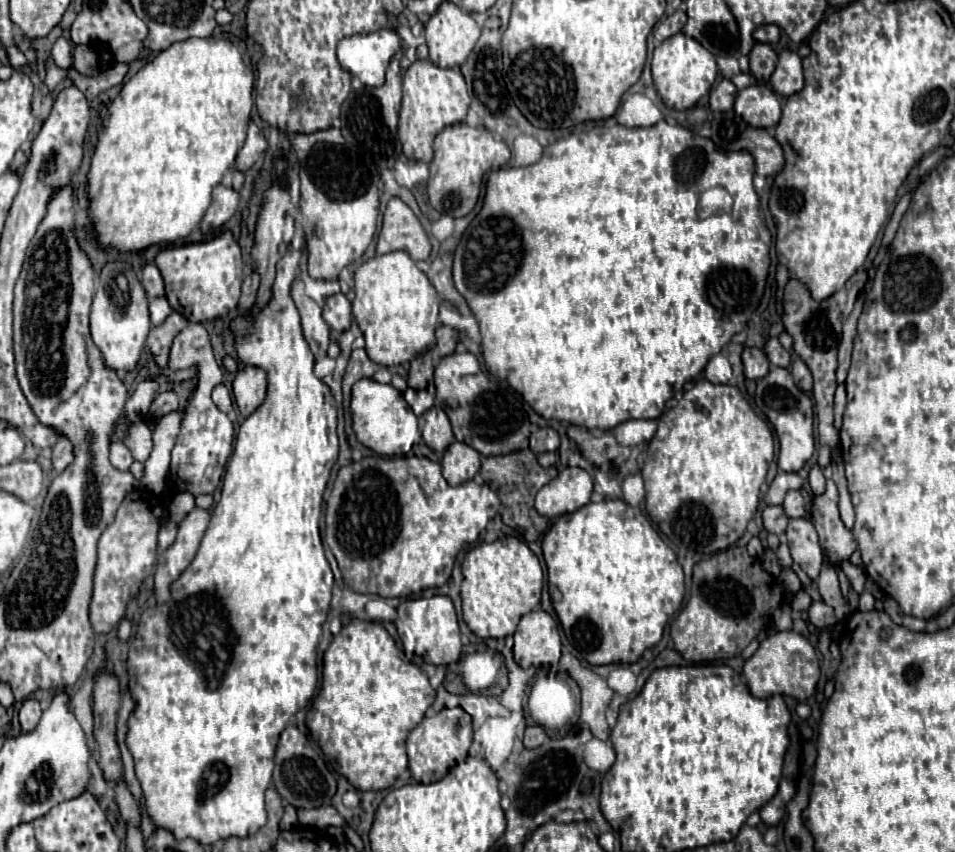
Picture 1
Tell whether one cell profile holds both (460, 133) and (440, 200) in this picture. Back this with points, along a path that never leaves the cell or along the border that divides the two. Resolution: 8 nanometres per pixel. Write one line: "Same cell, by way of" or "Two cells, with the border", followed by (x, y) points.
Same cell, by way of (447, 165)

